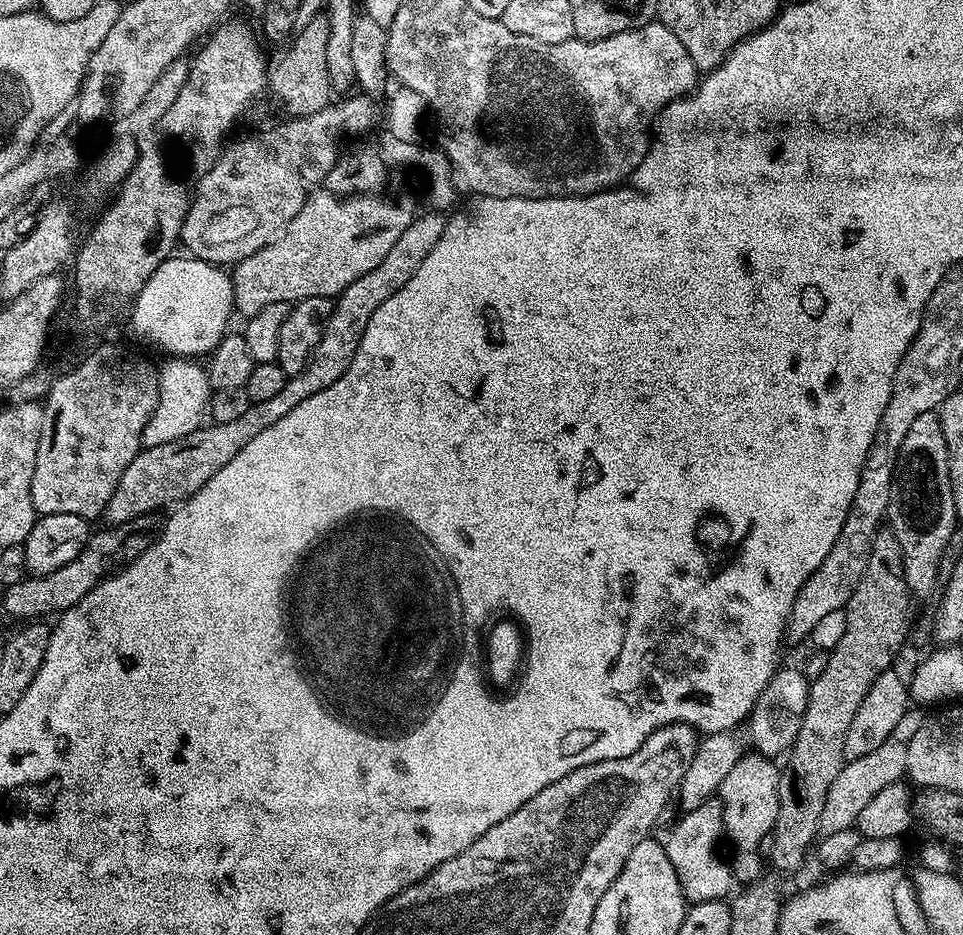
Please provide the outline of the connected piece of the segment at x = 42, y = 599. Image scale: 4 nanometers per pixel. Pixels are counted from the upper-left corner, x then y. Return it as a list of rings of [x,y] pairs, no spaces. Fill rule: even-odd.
[[[138,518],[128,523],[104,526],[101,532],[93,531],[89,535],[86,546],[80,551],[78,558],[66,562],[66,566],[54,570],[49,576],[32,576],[17,584],[7,585],[3,589],[5,614],[20,620],[16,622],[32,622],[37,618],[44,618],[47,612],[59,614],[70,606],[82,602],[82,598],[86,598],[86,594],[90,594],[94,586],[98,586],[101,580],[107,580],[117,571],[121,563],[119,551],[123,548],[128,536],[138,531],[143,524],[143,519]]]

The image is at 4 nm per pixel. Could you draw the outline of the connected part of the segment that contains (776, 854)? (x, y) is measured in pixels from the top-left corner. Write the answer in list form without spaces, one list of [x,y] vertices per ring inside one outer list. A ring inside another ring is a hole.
[[[891,530],[877,532],[870,562],[850,598],[846,614],[846,634],[839,639],[832,651],[827,653],[828,661],[816,673],[808,690],[808,706],[802,720],[802,730],[790,749],[787,757],[788,769],[783,769],[778,790],[778,818],[772,823],[770,848],[772,844],[772,864],[780,872],[796,872],[804,864],[804,855],[809,855],[820,830],[822,806],[826,806],[826,790],[834,783],[834,778],[843,770],[846,763],[844,747],[846,733],[850,731],[850,722],[854,722],[854,714],[858,714],[858,706],[862,706],[862,698],[878,677],[893,667],[896,655],[908,636],[908,627],[912,624],[912,603],[914,597],[908,588],[904,563],[902,562],[902,546],[898,546],[898,538]]]

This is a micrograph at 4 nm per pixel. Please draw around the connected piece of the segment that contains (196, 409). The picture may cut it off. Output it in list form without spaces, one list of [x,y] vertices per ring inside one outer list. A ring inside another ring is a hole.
[[[170,358],[159,367],[159,398],[158,406],[143,431],[141,445],[144,448],[165,445],[185,437],[203,425],[202,416],[207,413],[212,387],[207,371],[195,361],[186,358]]]

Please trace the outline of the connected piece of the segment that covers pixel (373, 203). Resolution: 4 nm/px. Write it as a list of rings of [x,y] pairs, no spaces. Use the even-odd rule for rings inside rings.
[[[317,190],[312,192],[302,206],[302,210],[298,210],[298,214],[294,214],[294,218],[283,232],[271,240],[266,246],[262,246],[262,250],[258,250],[254,254],[250,254],[244,260],[240,260],[231,269],[232,278],[232,302],[237,313],[240,312],[244,318],[258,315],[260,311],[265,310],[266,306],[274,303],[286,303],[289,306],[296,303],[297,300],[305,300],[306,298],[314,298],[315,296],[327,296],[335,298],[340,295],[342,290],[346,290],[346,286],[350,286],[350,282],[358,282],[358,278],[362,278],[362,274],[370,274],[370,270],[374,270],[374,266],[378,266],[378,262],[382,262],[382,258],[386,258],[386,254],[390,254],[390,250],[394,247],[394,242],[398,242],[398,238],[402,238],[402,234],[412,224],[418,215],[418,207],[408,196],[400,196],[397,200],[387,200],[384,194],[357,194],[355,196],[336,196],[327,190]]]

